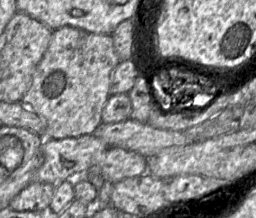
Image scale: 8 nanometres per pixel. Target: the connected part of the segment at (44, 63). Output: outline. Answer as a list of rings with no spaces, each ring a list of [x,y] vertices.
[[[64,26],[52,31],[52,38],[33,73],[30,86],[20,101],[45,121],[45,138],[62,139],[93,134],[102,123],[101,114],[109,97],[111,75],[120,60],[111,35],[94,34]]]

